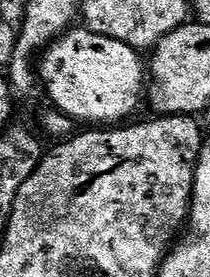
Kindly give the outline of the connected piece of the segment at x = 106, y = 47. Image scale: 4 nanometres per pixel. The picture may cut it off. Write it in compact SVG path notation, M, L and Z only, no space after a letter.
M72 26L67 29L63 35L58 36L52 44L43 51L43 55L39 57L37 61L37 75L39 77L39 82L42 91L45 93L47 91L47 96L52 100L54 111L61 112L63 115L67 116L73 122L78 122L79 120L83 123L83 126L115 126L123 120L126 116L131 116L135 112L135 108L139 104L139 99L144 99L145 96L145 60L143 60L136 49L131 48L125 42L117 42L117 38L105 38L101 34L93 34L86 26Z

